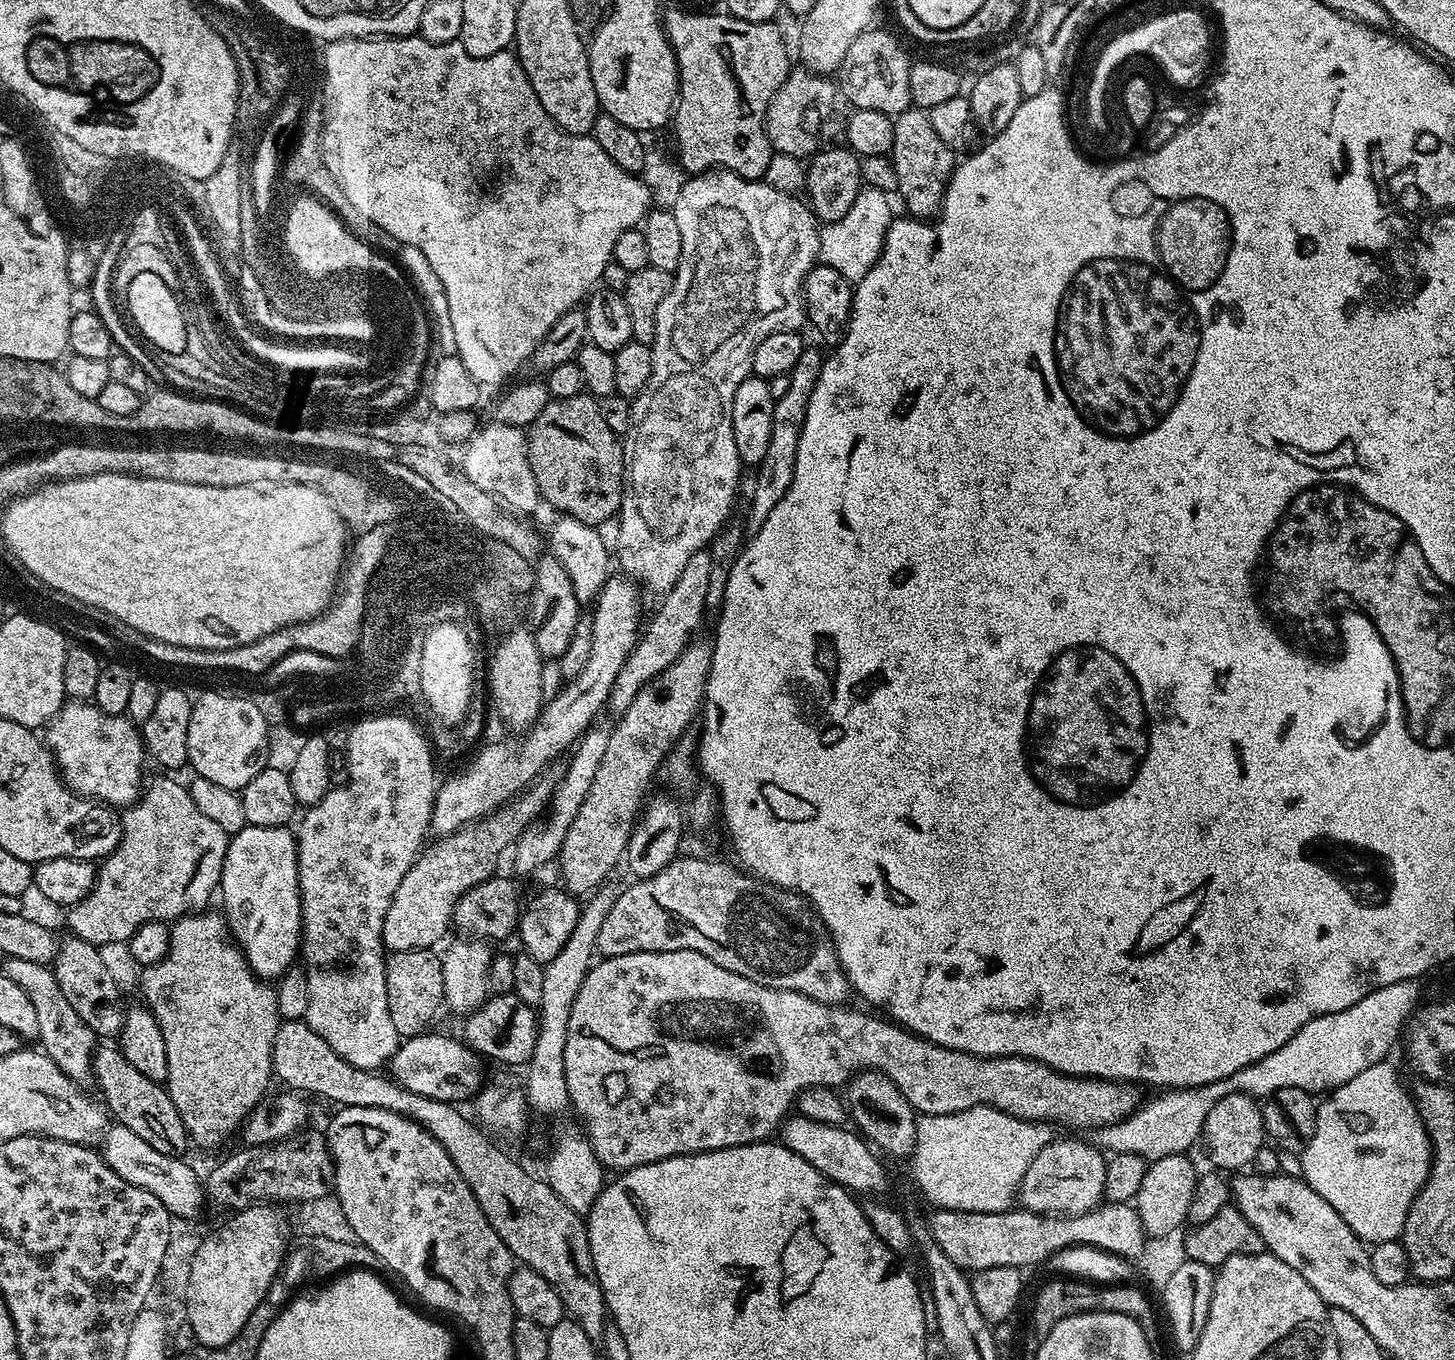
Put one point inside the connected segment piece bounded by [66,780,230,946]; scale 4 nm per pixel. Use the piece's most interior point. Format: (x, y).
(168, 864)

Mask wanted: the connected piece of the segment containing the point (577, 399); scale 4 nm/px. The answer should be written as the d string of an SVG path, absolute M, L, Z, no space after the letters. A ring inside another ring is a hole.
M583 392L568 399L551 399L542 414L526 432L528 459L531 472L538 483L541 499L563 515L572 516L590 526L603 526L620 510L626 487L626 448L621 437L602 418L600 400L591 393Z

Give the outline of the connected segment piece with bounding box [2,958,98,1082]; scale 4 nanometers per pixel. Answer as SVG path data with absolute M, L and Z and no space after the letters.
M11 958L3 961L3 975L9 976L22 991L30 997L38 1017L38 1044L49 1058L56 1063L58 1070L71 1080L86 1082L92 1080L92 1054L98 1047L98 1037L90 1026L79 1018L77 1011L70 1006L69 1000L62 994L53 969L38 962L22 962Z

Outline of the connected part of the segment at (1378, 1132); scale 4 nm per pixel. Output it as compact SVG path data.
M1387 1059L1379 1060L1319 1101L1314 1138L1310 1138L1306 1150L1298 1156L1302 1179L1342 1214L1342 1222L1354 1230L1358 1239L1369 1245L1403 1237L1406 1214L1432 1169L1432 1143L1420 1111L1411 1091L1404 1089L1395 1066L1388 1063Z

